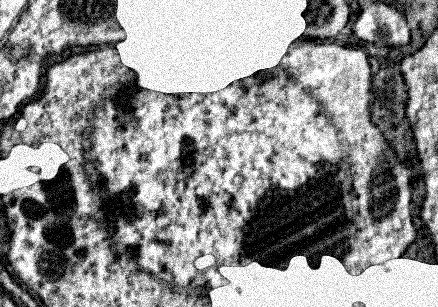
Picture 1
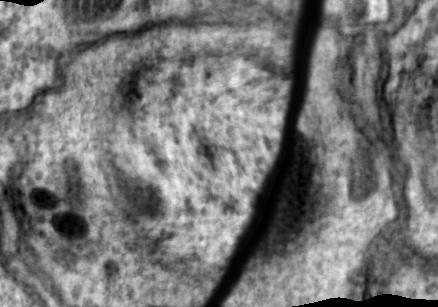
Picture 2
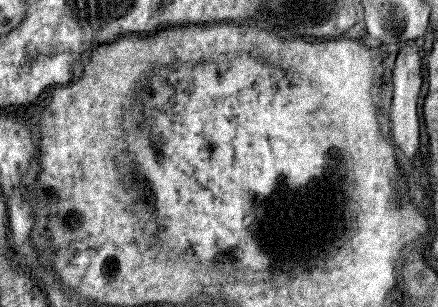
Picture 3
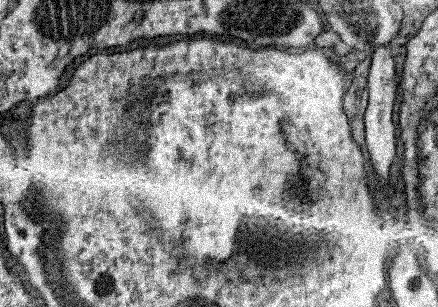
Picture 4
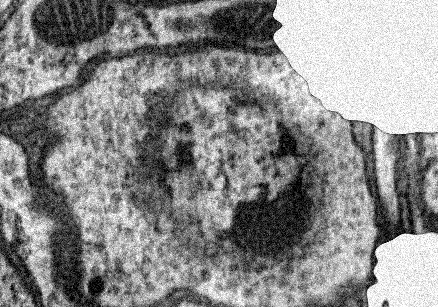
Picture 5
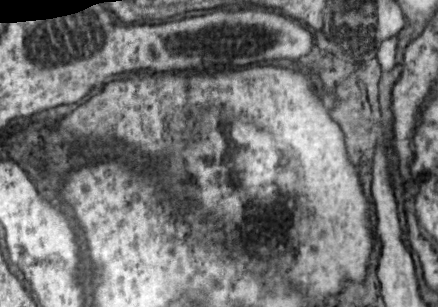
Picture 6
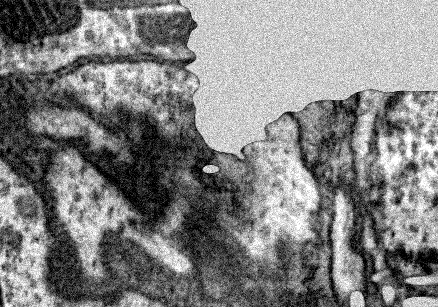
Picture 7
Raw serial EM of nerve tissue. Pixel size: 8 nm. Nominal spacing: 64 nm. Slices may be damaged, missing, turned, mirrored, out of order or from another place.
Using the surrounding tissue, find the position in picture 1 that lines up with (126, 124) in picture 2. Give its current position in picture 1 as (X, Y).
(117, 135)

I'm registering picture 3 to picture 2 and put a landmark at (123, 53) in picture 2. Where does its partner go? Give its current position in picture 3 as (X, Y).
(136, 52)

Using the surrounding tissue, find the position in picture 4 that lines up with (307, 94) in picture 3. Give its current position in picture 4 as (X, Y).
(282, 102)

